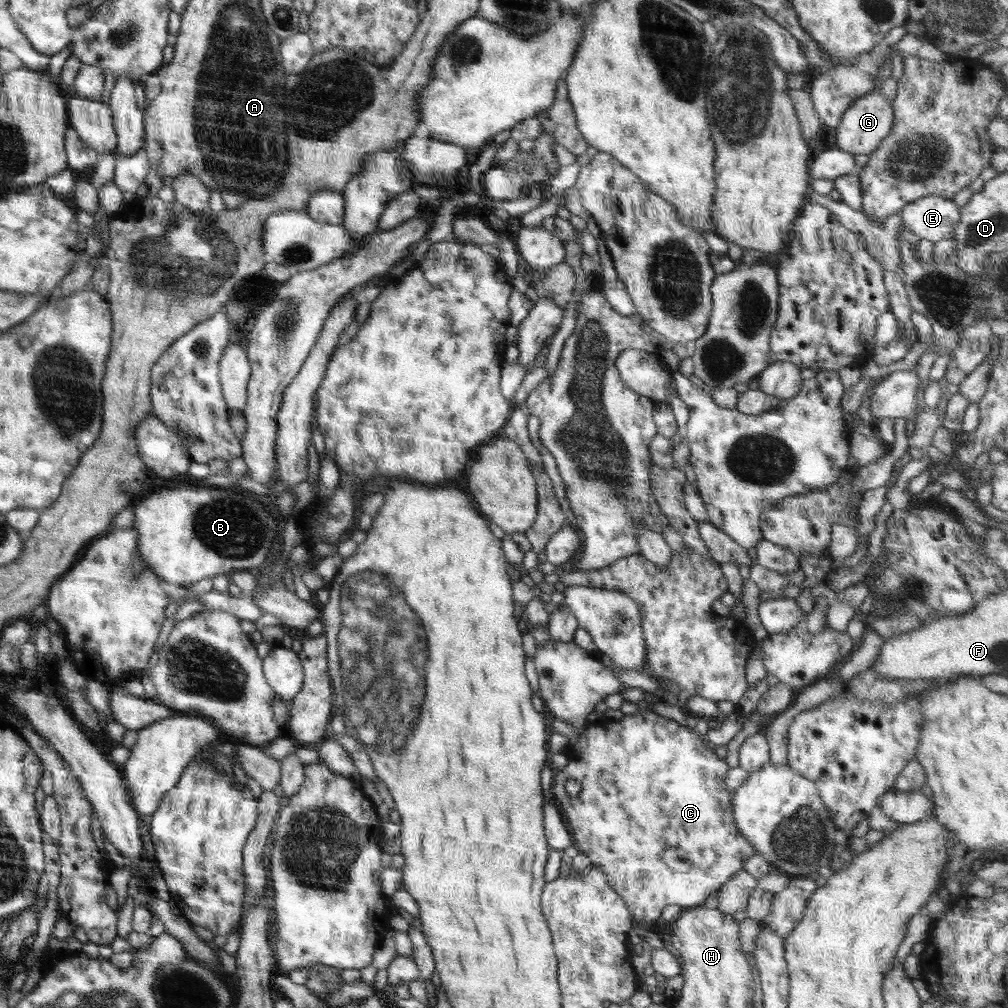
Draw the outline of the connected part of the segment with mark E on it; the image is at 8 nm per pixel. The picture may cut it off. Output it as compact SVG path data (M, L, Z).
M925 196L901 210L902 226L920 239L940 241L954 233L960 209L953 200L943 196Z

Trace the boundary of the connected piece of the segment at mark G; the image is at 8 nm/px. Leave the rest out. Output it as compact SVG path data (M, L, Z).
M879 89L868 92L864 98L856 100L844 111L837 130L837 147L852 154L870 154L879 147L882 139L889 135L893 127L893 108Z

